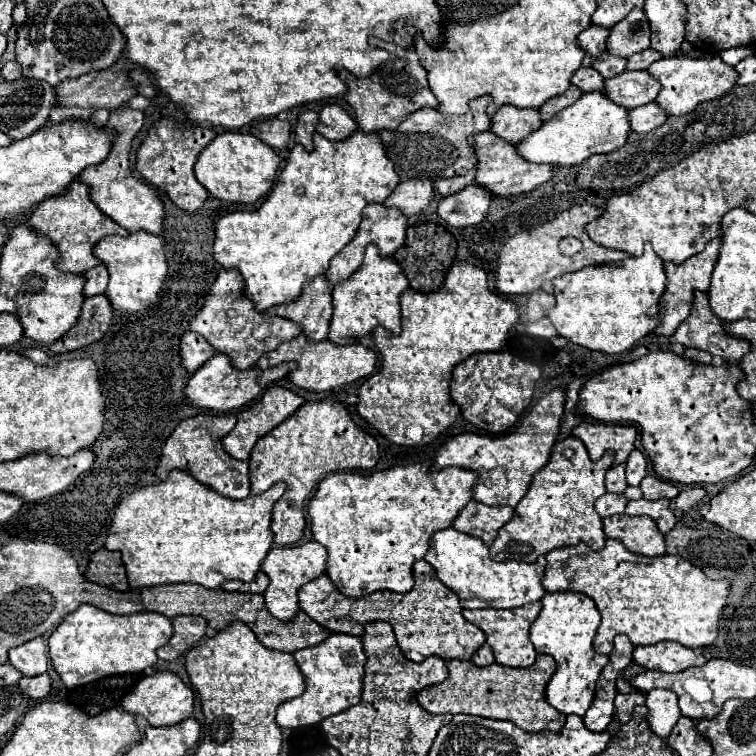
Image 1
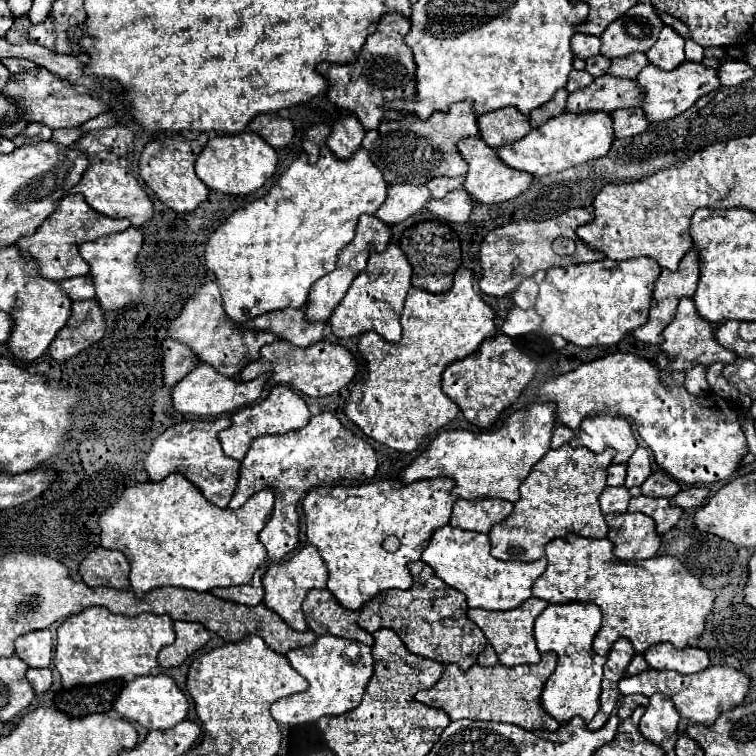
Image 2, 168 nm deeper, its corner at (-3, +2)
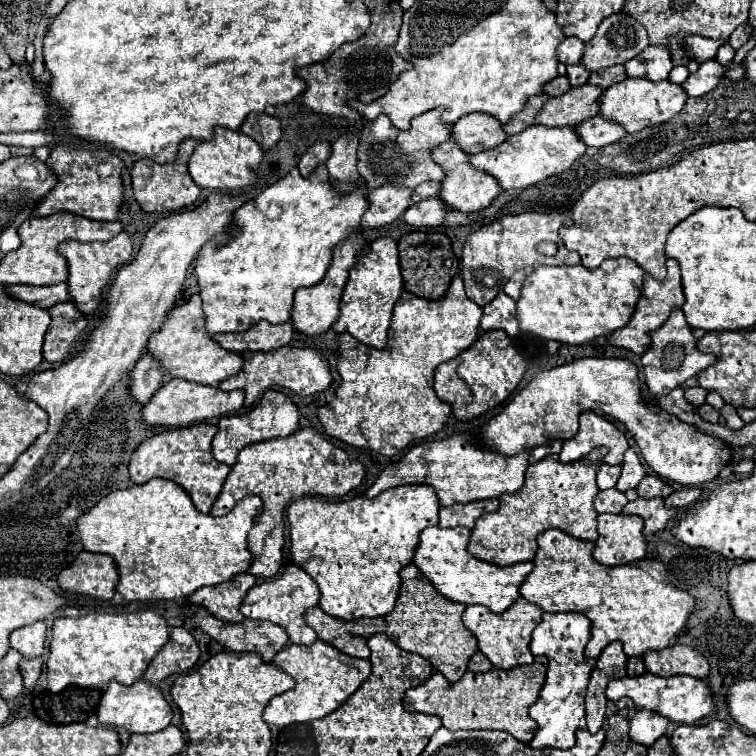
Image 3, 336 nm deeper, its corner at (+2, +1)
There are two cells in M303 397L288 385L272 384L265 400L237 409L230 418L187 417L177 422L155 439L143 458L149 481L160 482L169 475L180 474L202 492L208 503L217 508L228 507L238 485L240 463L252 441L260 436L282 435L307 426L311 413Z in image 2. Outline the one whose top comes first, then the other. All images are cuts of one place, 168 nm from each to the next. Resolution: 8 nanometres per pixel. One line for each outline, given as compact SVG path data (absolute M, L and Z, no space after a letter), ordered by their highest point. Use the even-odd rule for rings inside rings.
M272 384L269 396L265 400L237 409L229 418L230 426L218 433L218 441L222 445L224 454L233 460L242 461L255 438L282 435L285 432L300 430L307 426L311 413L303 397L288 385Z
M227 417L190 418L166 429L152 443L151 450L143 458L144 470L149 481L160 482L169 475L180 474L192 482L208 503L226 508L236 491L241 461L233 460L222 451L218 433L230 426Z

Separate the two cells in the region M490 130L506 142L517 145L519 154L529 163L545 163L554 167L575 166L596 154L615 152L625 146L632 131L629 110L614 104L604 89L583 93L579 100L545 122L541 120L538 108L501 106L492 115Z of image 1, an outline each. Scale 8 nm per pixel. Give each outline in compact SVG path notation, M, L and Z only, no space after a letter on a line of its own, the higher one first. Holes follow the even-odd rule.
M600 89L583 93L579 100L543 122L539 129L516 145L519 154L529 163L575 166L591 156L609 154L625 146L631 131L629 110L614 104L604 89Z
M504 105L492 115L491 131L501 139L516 145L539 129L543 121L538 108L517 108Z

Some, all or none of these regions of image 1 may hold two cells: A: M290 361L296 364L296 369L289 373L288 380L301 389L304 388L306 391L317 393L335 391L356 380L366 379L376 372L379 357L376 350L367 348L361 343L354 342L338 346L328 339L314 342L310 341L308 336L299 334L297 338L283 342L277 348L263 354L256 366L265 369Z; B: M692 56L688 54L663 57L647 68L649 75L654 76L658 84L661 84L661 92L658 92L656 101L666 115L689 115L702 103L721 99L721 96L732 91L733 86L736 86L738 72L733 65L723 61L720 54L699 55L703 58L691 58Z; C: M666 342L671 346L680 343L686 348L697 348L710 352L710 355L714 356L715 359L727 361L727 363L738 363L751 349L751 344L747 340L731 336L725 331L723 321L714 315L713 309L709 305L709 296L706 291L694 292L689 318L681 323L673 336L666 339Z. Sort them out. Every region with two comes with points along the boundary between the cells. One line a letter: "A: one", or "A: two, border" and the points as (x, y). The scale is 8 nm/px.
A: one
B: one
C: one

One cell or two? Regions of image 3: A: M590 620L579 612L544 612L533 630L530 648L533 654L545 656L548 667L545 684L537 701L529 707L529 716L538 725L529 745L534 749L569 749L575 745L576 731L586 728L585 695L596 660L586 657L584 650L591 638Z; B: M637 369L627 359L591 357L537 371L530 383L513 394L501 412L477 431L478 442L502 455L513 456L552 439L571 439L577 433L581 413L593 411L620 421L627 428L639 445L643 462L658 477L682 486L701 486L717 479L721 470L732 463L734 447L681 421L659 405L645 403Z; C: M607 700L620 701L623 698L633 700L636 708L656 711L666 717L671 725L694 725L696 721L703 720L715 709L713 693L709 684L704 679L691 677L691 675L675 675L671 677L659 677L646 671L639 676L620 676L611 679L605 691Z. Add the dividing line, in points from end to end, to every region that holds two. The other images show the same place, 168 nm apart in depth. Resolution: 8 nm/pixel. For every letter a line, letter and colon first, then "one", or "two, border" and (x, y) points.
A: one
B: one
C: one

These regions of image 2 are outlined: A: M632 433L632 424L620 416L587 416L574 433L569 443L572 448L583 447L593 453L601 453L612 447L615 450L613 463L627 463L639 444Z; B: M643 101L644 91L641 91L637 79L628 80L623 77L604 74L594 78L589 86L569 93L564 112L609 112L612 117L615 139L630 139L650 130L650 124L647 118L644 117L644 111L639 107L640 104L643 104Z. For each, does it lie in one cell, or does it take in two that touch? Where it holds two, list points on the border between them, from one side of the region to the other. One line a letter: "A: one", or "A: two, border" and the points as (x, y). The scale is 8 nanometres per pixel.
A: one
B: two, border (638, 107), (618, 108), (610, 113)

